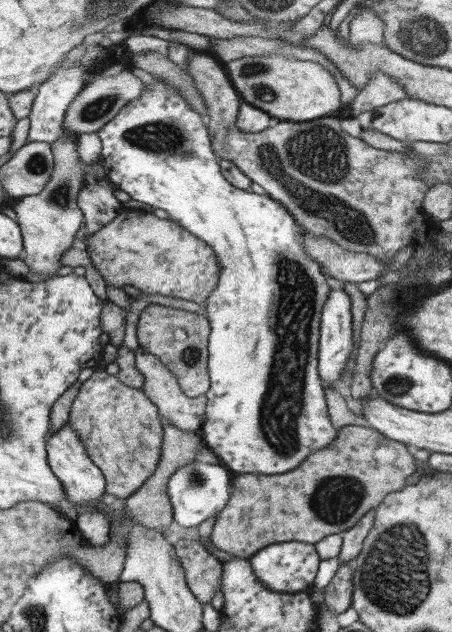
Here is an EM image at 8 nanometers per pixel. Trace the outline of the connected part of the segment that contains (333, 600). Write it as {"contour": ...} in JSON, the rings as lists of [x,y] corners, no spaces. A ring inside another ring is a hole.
{"contour":[[[347,563],[339,564],[334,577],[322,591],[323,602],[332,614],[338,615],[351,605],[352,588],[350,566]]]}

